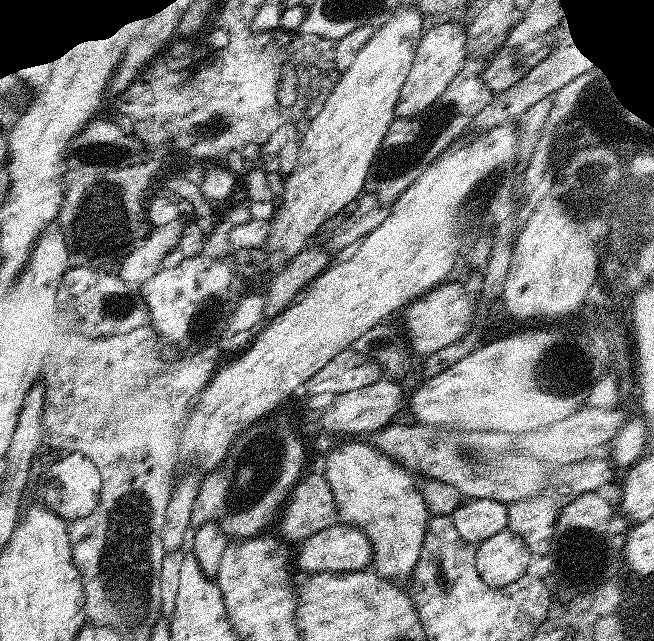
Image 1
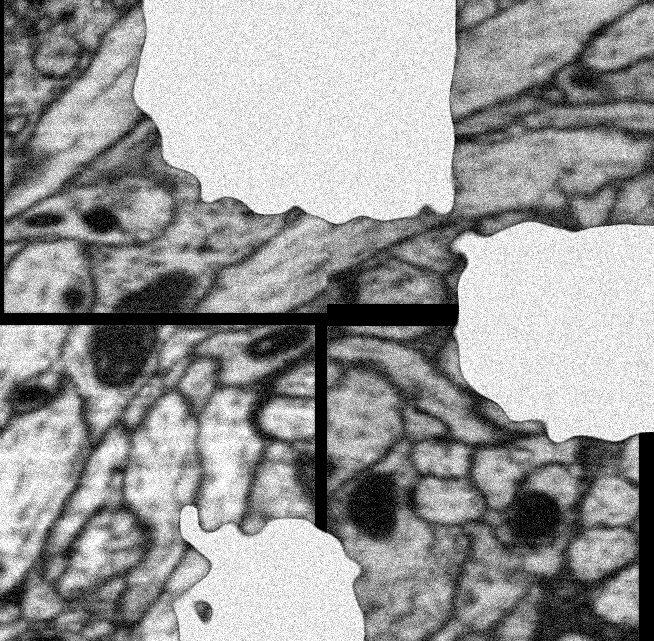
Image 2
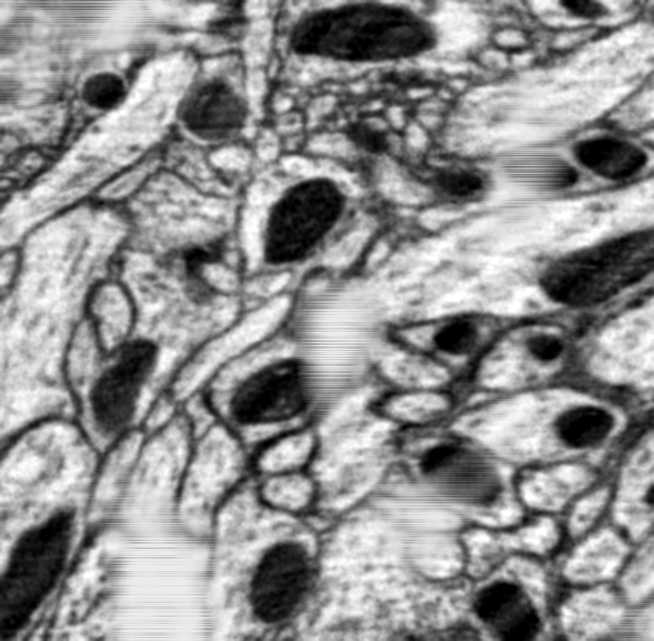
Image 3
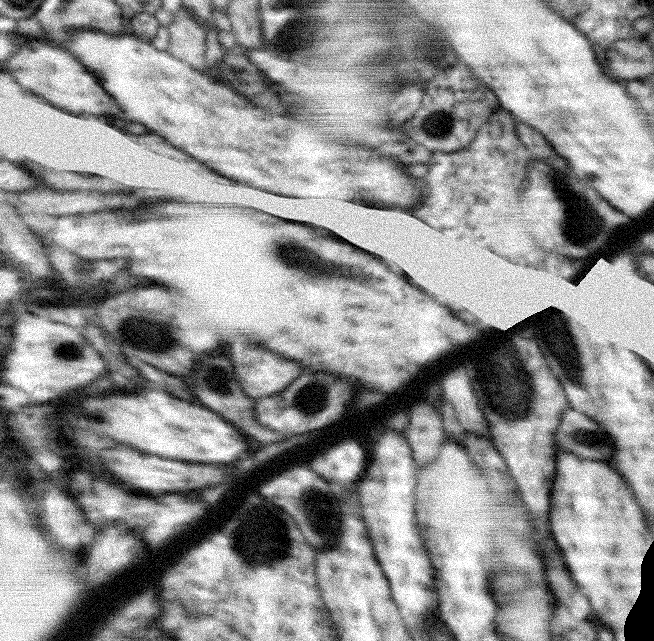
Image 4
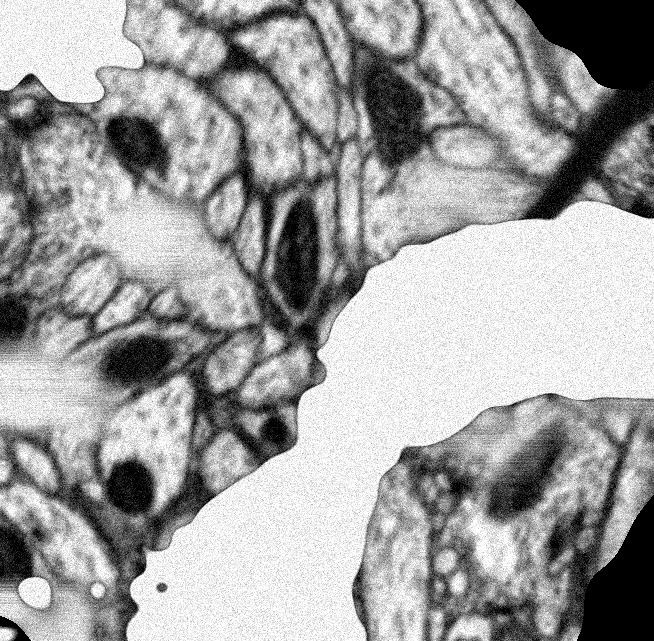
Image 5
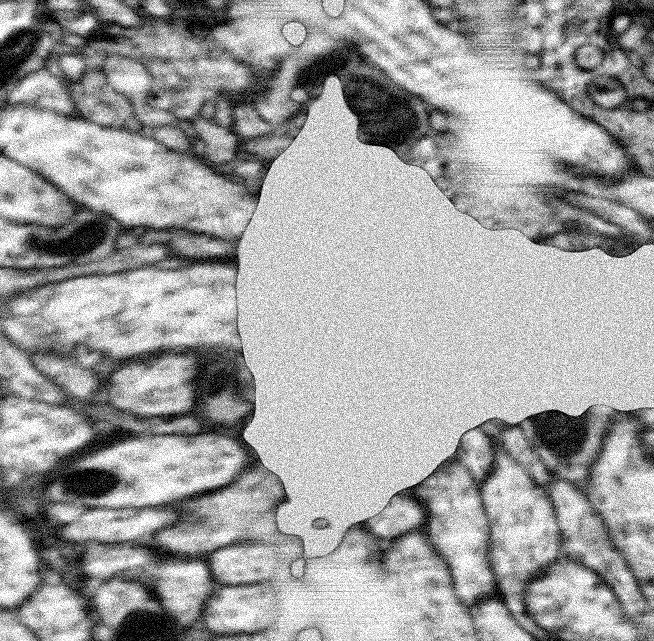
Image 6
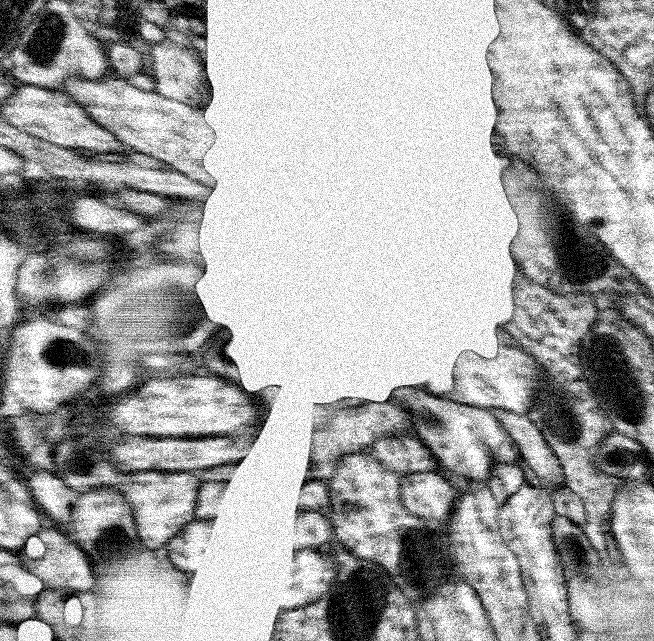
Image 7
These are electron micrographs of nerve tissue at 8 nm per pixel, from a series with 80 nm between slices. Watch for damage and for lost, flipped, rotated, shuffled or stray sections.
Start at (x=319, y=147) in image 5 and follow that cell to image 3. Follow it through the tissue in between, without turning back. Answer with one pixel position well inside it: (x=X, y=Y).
(x=201, y=418)

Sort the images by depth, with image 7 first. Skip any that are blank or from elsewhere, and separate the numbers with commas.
7, 4, 2, 6, 1, 5, 3

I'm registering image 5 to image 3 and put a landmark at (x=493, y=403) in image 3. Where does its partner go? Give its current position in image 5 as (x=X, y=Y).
(x=184, y=429)

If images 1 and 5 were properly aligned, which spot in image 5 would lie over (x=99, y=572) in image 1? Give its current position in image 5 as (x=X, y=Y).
(x=416, y=91)

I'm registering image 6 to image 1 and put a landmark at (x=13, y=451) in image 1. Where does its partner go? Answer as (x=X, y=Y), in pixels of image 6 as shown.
(x=587, y=209)

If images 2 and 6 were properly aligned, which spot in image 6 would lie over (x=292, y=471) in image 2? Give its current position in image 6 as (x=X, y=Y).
(x=402, y=565)

